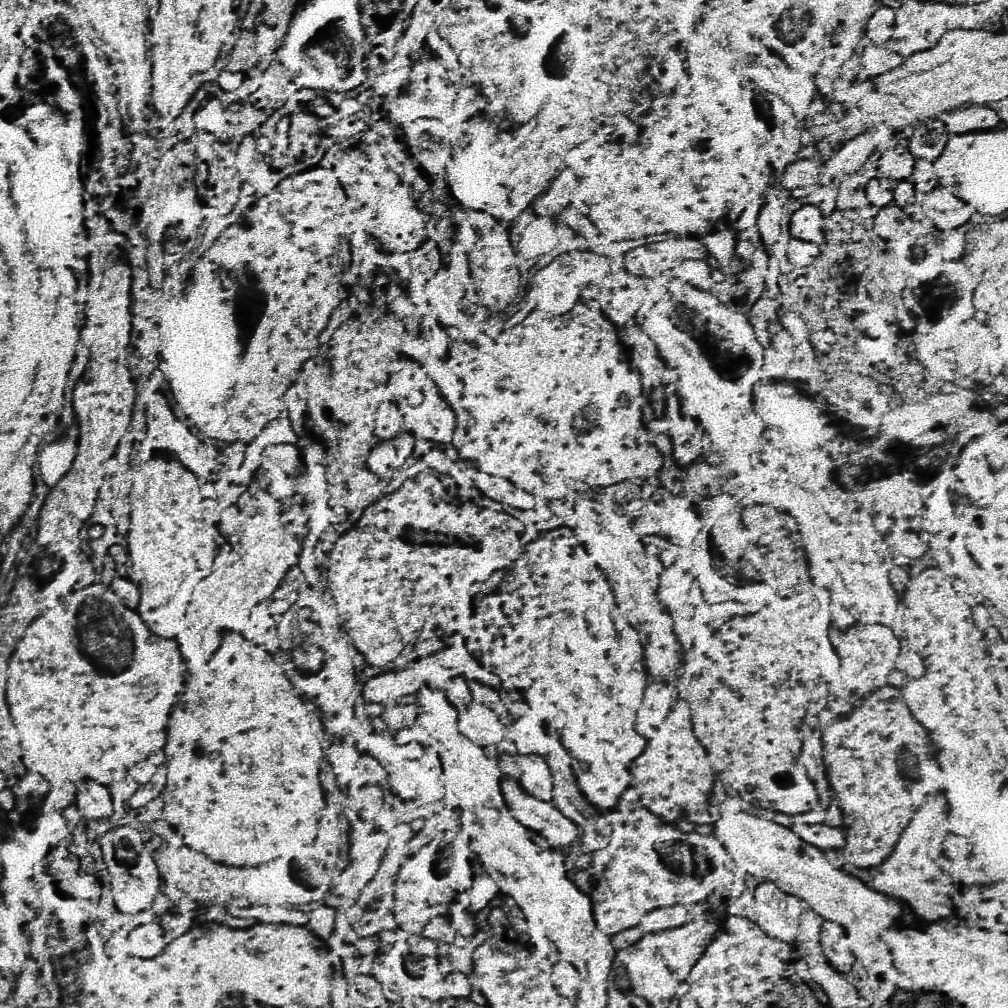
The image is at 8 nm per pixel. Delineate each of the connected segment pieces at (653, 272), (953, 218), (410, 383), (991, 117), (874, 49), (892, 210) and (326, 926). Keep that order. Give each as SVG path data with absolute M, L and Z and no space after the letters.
M668 238L656 244L646 244L626 254L626 270L640 278L654 278L680 266L684 260L704 258L704 248L698 238Z
M936 186L928 194L918 194L916 202L930 216L938 230L950 230L970 220L970 208L958 194L946 186Z
M414 362L396 364L392 368L390 380L386 384L386 394L388 394L388 400L392 400L396 404L400 414L404 414L404 426L406 426L408 434L412 434L414 438L422 438L428 442L442 442L442 444L448 444L452 440L450 430L454 430L454 426L456 426L456 414L440 398L436 386L426 376L426 372L420 364L414 364Z
M966 106L946 114L944 126L948 134L966 134L974 130L990 130L998 126L998 116L988 106Z
M868 44L860 56L862 60L862 68L864 68L864 74L868 78L874 78L874 76L880 76L884 72L890 72L892 68L896 68L902 58L896 56L894 52L890 52L886 46L876 46L876 44Z
M890 202L886 208L880 208L878 216L874 218L874 234L878 234L882 240L898 240L910 234L912 228L914 222L894 202Z
M320 906L316 908L312 914L310 914L310 922L308 922L308 928L318 934L320 938L328 938L334 930L334 924L336 924L336 918L338 918L338 910L332 910L328 906Z

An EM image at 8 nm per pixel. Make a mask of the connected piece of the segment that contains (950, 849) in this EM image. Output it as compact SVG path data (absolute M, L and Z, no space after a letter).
M948 834L944 838L944 850L946 850L946 852L942 852L944 856L950 854L950 858L954 858L954 860L964 860L968 856L968 840L958 834Z

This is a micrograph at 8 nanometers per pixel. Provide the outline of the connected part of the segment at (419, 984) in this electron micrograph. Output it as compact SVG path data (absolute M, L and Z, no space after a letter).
M422 958L424 970L420 974L420 978L416 978L414 990L420 998L426 1000L438 1000L444 994L444 976L440 974L436 960L434 958Z

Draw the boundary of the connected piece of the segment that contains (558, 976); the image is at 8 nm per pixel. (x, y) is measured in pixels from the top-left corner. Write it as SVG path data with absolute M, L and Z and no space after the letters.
M558 960L552 966L548 980L566 998L574 996L574 988L578 986L578 974L576 974L576 970L572 970L572 966L568 966L564 960Z

